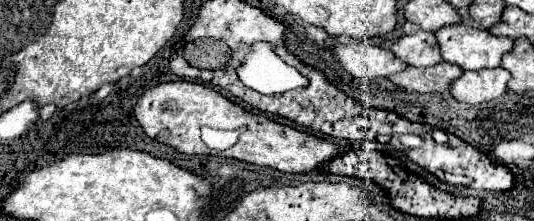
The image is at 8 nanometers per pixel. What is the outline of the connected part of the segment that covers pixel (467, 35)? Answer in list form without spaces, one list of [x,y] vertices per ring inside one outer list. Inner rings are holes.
[[[469,24],[445,26],[435,36],[443,60],[459,64],[463,70],[499,68],[503,54],[513,50],[511,38],[493,36],[491,32]]]

